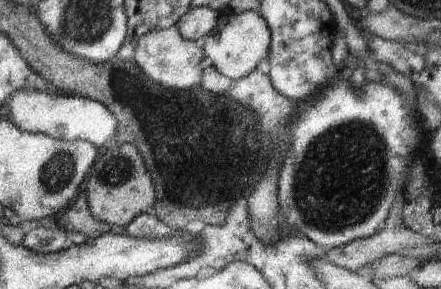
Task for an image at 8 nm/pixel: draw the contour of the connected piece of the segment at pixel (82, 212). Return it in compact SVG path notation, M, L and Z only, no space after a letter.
M84 191L78 193L73 204L53 221L71 234L82 232L87 239L98 238L112 230L111 224L100 222L92 216L90 206L88 206L88 196Z

